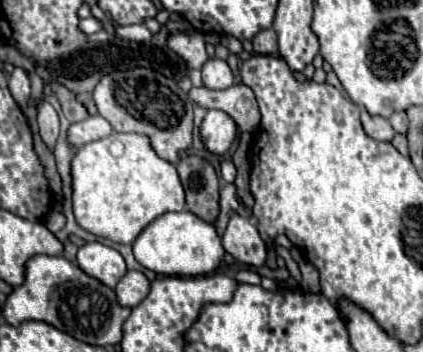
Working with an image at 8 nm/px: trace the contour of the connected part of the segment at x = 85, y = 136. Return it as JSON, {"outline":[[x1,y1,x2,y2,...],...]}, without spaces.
{"outline":[[95,114,95,116,89,116,89,118,81,120,81,122,71,124,69,130,67,130,67,140,69,140,69,144,79,148,79,146,83,146,87,142,105,138,111,132,113,132,111,124,105,118,101,118,99,114]]}

